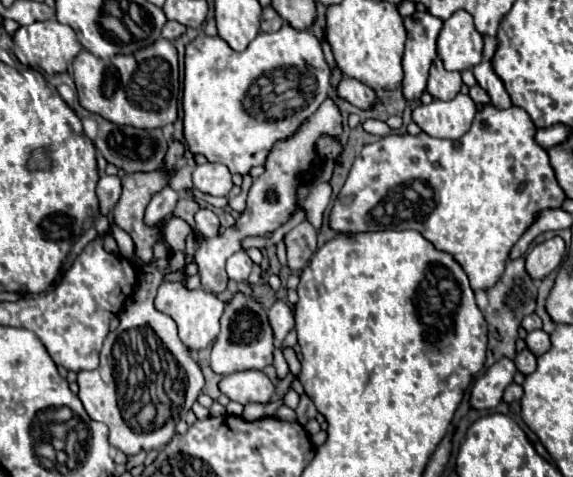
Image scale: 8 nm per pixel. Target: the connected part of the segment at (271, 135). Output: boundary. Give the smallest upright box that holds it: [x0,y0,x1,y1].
[182,23,332,213]

